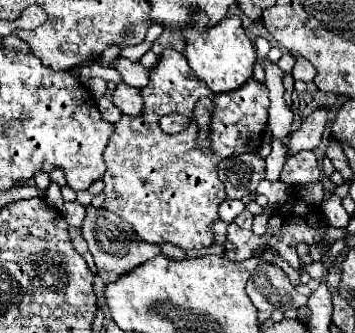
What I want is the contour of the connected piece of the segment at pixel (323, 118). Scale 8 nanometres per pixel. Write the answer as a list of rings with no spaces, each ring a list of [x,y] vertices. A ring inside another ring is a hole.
[[[317,107],[309,117],[303,119],[303,125],[291,133],[291,141],[289,141],[289,153],[297,153],[303,149],[315,149],[321,143],[323,131],[327,127],[327,109],[325,107]]]

